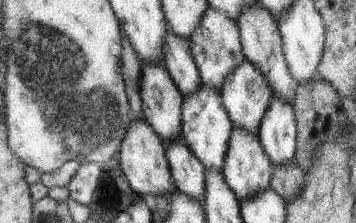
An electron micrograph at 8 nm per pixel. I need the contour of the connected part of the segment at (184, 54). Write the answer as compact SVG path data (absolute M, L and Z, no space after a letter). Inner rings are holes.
M173 31L166 34L162 62L183 97L201 85L198 68L190 51L190 42L175 35Z

